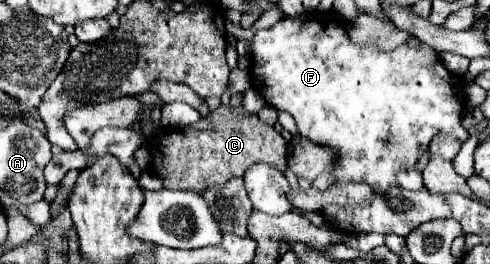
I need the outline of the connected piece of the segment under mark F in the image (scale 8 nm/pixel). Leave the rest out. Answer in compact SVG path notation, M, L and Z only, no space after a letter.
M286 17L286 19L278 21L278 23L274 23L272 27L260 29L256 33L254 43L252 43L252 71L250 71L250 79L252 79L252 89L258 91L266 99L268 105L272 105L272 107L276 107L280 111L288 111L294 117L300 137L304 137L304 139L308 139L308 141L312 141L316 145L324 145L332 153L336 153L338 163L336 163L336 169L332 171L334 185L346 185L350 181L358 181L358 183L370 185L374 193L384 193L386 189L396 187L396 173L398 173L398 169L412 167L418 161L418 157L428 149L428 143L430 143L430 139L434 135L446 133L446 135L456 137L462 143L468 139L468 131L462 129L462 125L460 125L462 107L464 107L462 79L452 75L442 65L438 53L432 47L424 45L424 43L420 47L402 45L402 47L398 47L394 51L380 51L380 49L374 49L374 47L368 47L368 45L354 45L348 39L346 27L342 23L338 23L338 21L318 21L318 19L310 19L310 17Z

